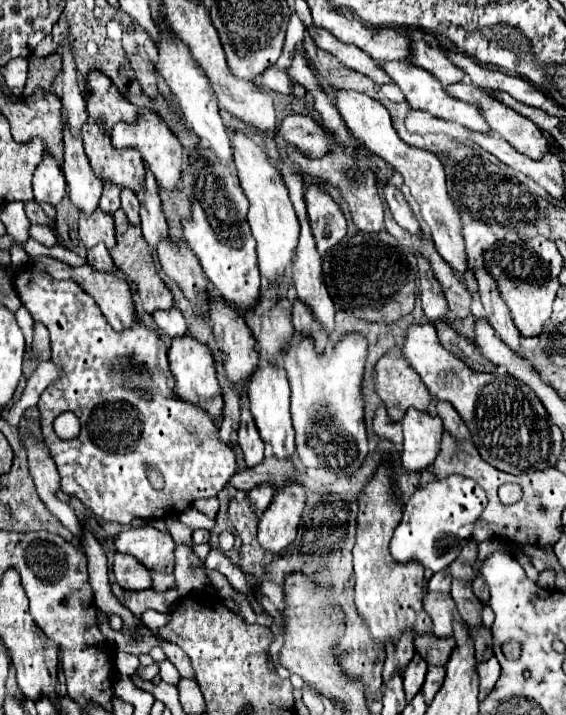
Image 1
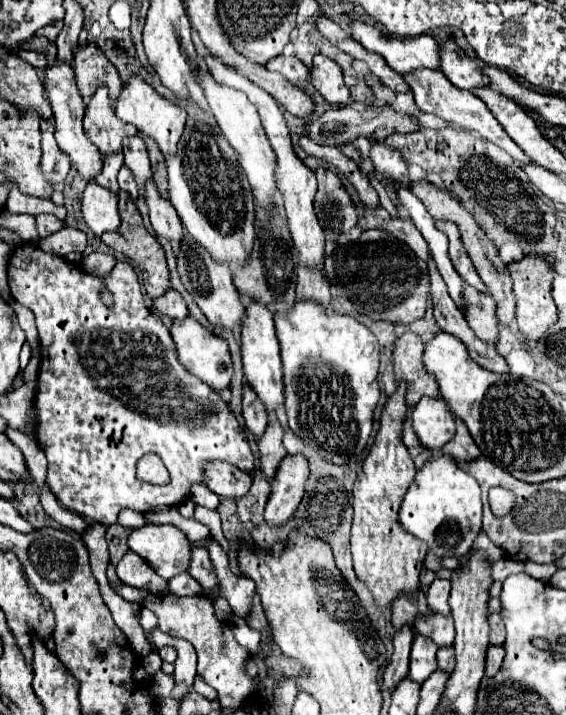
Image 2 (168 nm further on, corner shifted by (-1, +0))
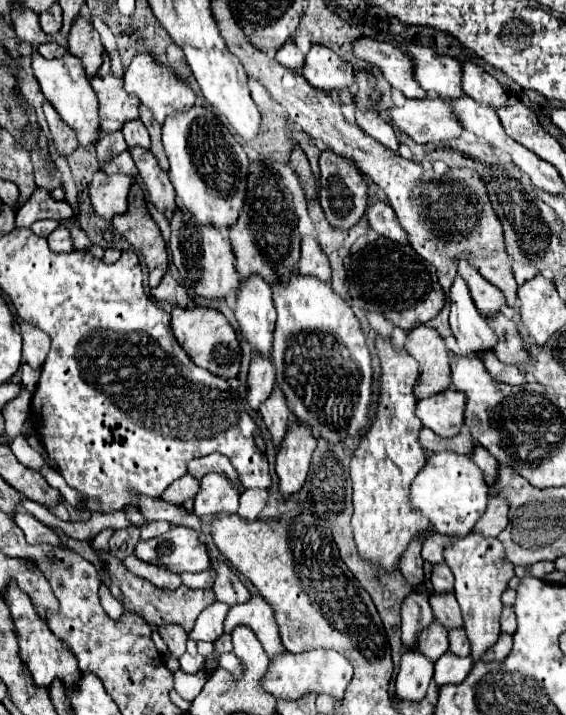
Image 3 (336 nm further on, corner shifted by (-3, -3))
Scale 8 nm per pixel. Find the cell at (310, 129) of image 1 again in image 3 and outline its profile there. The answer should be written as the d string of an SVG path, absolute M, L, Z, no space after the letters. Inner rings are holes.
M439 97L407 99L401 107L389 107L385 111L389 123L415 143L431 143L459 137L461 123L451 115L449 105Z

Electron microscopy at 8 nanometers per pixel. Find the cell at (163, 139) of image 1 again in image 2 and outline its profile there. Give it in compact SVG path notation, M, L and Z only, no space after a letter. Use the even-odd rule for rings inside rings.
M139 74L129 78L129 82L123 86L121 96L117 98L117 104L115 104L115 114L119 120L135 124L141 134L149 134L151 138L155 138L165 156L175 152L177 142L185 128L185 118L187 118L187 112L183 106L173 104L171 100L157 94L151 84L147 84L143 78L139 78Z

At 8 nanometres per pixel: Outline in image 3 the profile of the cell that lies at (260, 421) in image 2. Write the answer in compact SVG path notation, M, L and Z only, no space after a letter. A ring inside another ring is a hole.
M251 359L249 377L247 377L247 403L253 411L259 411L259 407L269 399L271 391L275 387L275 367L269 359Z

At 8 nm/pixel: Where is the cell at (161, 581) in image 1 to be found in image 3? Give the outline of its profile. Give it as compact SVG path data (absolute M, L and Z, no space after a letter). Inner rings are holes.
M207 569L201 573L181 573L183 585L191 587L191 589L211 589L213 579L215 579L213 569Z

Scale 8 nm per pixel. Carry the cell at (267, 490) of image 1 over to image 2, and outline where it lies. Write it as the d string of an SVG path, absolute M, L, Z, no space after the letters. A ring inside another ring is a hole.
M271 420L267 424L265 436L261 436L259 440L259 450L261 450L261 466L263 466L263 474L267 480L271 480L277 472L279 462L285 458L285 446L283 446L283 426L279 424L279 420Z

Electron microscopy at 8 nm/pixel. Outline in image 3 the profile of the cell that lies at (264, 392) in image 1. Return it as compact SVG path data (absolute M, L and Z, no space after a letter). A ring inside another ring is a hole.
M257 275L255 279L247 279L247 283L241 283L237 291L237 301L233 305L233 311L251 351L259 357L271 357L273 331L275 331L275 307L271 301L271 287L267 287L267 283L263 283L263 279L259 279Z

